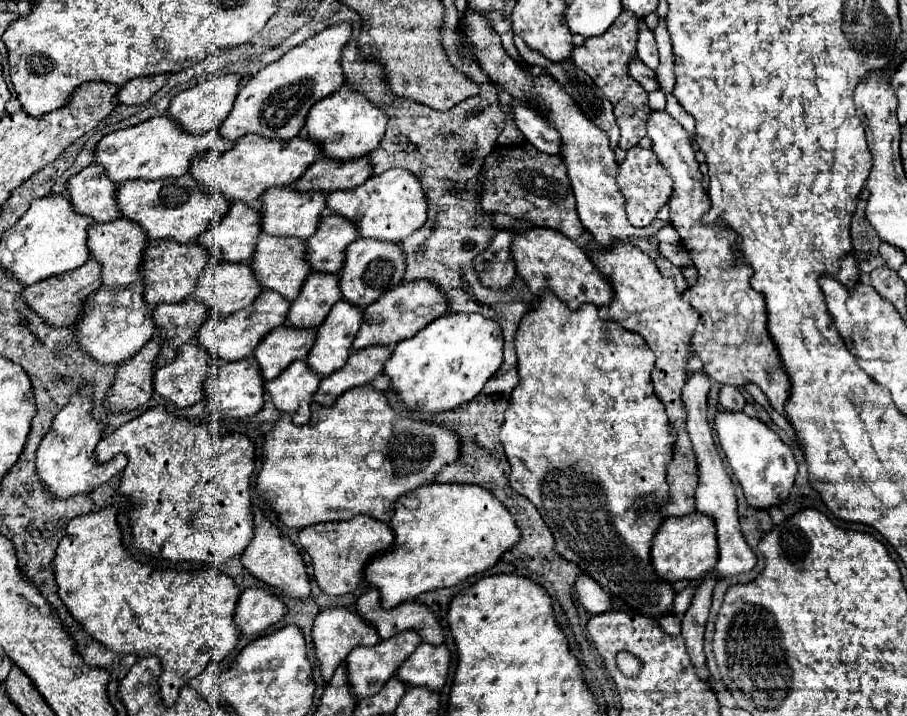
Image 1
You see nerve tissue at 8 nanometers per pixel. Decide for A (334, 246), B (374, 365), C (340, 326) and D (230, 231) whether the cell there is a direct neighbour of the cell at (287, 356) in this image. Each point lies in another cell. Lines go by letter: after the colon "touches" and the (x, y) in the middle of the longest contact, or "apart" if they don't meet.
A: apart
B: apart
C: touches (313, 344)
D: apart

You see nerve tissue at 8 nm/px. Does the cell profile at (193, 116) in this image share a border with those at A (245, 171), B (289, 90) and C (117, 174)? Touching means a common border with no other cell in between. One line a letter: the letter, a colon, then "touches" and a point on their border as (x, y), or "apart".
A: apart
B: touches (233, 102)
C: touches (189, 131)

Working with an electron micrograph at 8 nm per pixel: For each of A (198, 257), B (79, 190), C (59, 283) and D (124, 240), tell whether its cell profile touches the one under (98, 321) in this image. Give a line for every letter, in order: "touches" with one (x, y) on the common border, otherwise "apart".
A: touches (144, 295)
B: apart
C: touches (83, 303)
D: touches (122, 286)

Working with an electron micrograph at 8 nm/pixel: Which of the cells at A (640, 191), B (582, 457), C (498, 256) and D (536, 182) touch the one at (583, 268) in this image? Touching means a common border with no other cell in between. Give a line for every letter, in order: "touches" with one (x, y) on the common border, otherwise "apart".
A: apart
B: touches (565, 303)
C: touches (512, 254)
D: touches (559, 231)

